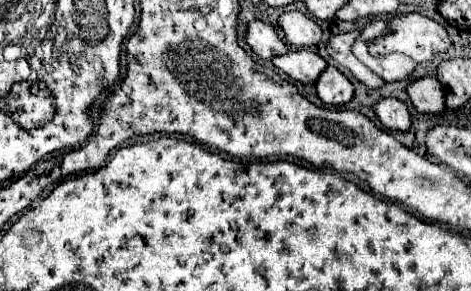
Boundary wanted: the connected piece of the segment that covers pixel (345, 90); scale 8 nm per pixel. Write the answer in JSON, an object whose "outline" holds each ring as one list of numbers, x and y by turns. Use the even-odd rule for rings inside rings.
{"outline":[[327,66,315,82,317,96,325,104,347,104,353,98,353,84,333,66]]}

